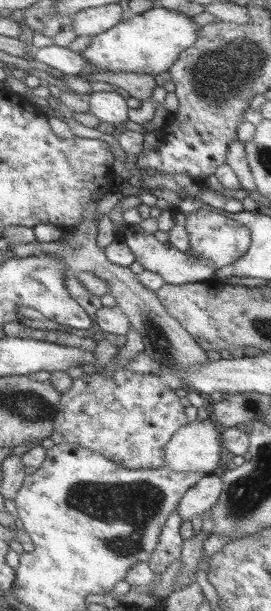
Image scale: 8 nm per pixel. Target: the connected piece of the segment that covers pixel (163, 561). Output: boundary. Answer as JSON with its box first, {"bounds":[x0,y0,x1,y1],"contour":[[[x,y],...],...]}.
{"bounds":[145,512,183,573],"contour":[[[172,512],[163,523],[154,550],[145,561],[152,573],[162,573],[172,561],[179,559],[183,543],[180,539],[181,517],[178,512]]]}

